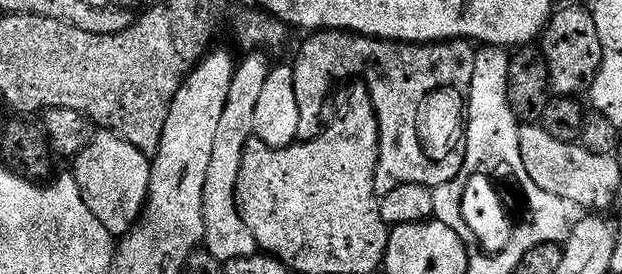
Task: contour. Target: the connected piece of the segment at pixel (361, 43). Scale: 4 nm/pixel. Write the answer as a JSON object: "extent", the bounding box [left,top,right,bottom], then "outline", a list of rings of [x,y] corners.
{"extent":[292,29,477,141],"outline":[[[322,29],[313,31],[308,34],[309,37],[301,45],[301,50],[297,53],[297,61],[292,62],[293,74],[295,75],[295,95],[302,107],[300,109],[299,135],[297,141],[310,141],[317,137],[320,132],[320,124],[317,125],[316,118],[319,111],[315,107],[309,107],[310,101],[315,103],[321,101],[325,97],[325,92],[329,88],[334,88],[333,80],[336,77],[345,77],[341,79],[363,79],[364,84],[368,85],[369,89],[377,89],[377,93],[381,93],[381,89],[385,89],[385,85],[397,85],[397,93],[425,93],[425,89],[437,89],[437,85],[457,85],[457,89],[461,89],[461,85],[465,85],[465,81],[471,81],[471,75],[475,75],[475,59],[477,58],[477,49],[468,41],[439,41],[427,45],[410,45],[407,41],[383,41],[379,37],[362,37],[360,33],[347,33],[344,29]]]}

